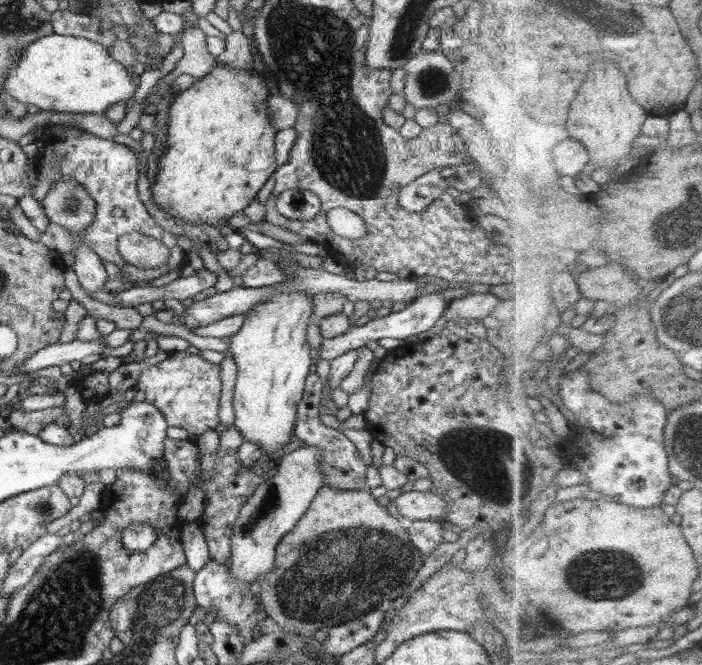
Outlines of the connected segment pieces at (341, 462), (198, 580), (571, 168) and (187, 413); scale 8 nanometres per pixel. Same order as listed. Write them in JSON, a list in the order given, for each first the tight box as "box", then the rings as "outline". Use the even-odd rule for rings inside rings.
[{"box":[292,373,370,490],"outline":[[[314,373],[307,376],[304,386],[303,396],[296,407],[296,423],[292,429],[292,440],[300,442],[301,446],[311,446],[318,448],[320,453],[320,472],[324,476],[324,485],[342,490],[370,490],[366,485],[367,466],[364,463],[358,448],[338,430],[324,426],[320,420],[320,398],[324,384],[320,381],[320,377]]]},{"box":[193,558,263,643],"outline":[[[211,558],[208,564],[195,574],[193,591],[197,606],[205,611],[215,608],[217,618],[233,624],[237,628],[238,634],[243,638],[243,643],[255,639],[256,626],[259,626],[259,622],[263,620],[259,610],[261,606],[257,603],[253,590],[246,583],[231,577],[228,561],[219,563]]]},{"box":[555,138,591,176],"outline":[[[570,138],[555,148],[555,163],[563,176],[578,176],[591,160],[590,149],[579,140]]]},{"box":[137,353,223,435],"outline":[[[171,353],[164,361],[145,368],[137,380],[138,391],[146,393],[149,404],[156,406],[168,422],[168,427],[178,427],[189,435],[204,435],[219,426],[220,393],[223,390],[221,366],[205,360],[201,354]]]}]

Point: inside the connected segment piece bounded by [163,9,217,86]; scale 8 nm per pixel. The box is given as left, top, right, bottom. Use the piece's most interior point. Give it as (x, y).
(197, 62)

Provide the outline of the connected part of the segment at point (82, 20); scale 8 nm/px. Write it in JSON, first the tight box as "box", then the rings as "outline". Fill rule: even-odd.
{"box":[50,7,102,43],"outline":[[[65,7],[51,13],[50,22],[54,32],[62,36],[83,36],[92,42],[100,43],[102,33],[100,20],[67,10]]]}

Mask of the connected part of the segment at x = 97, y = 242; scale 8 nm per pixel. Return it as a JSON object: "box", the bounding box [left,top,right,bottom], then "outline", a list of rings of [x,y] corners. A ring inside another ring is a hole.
{"box":[44,125,188,284],"outline":[[[70,125],[56,126],[62,128],[64,136],[62,136],[62,138],[54,137],[48,138],[48,140],[44,139],[44,141],[49,141],[55,154],[59,156],[60,179],[72,179],[79,182],[84,187],[84,191],[88,191],[88,195],[92,195],[92,201],[96,203],[95,221],[90,223],[89,227],[83,232],[81,242],[90,250],[94,251],[102,260],[113,262],[122,271],[127,272],[129,279],[135,284],[149,283],[154,280],[154,278],[159,278],[163,274],[169,273],[174,268],[185,267],[186,264],[188,264],[187,253],[176,243],[177,236],[157,226],[154,218],[148,213],[146,206],[144,206],[144,202],[138,197],[136,181],[138,180],[139,169],[138,159],[134,151],[124,144],[118,144],[112,141],[112,139],[104,140],[91,132],[83,131],[82,129],[77,129]],[[131,232],[139,232],[146,236],[152,236],[160,240],[160,242],[163,242],[171,250],[170,260],[158,269],[141,269],[134,266],[128,266],[124,257],[118,252],[117,239],[123,234],[130,234]]]}

